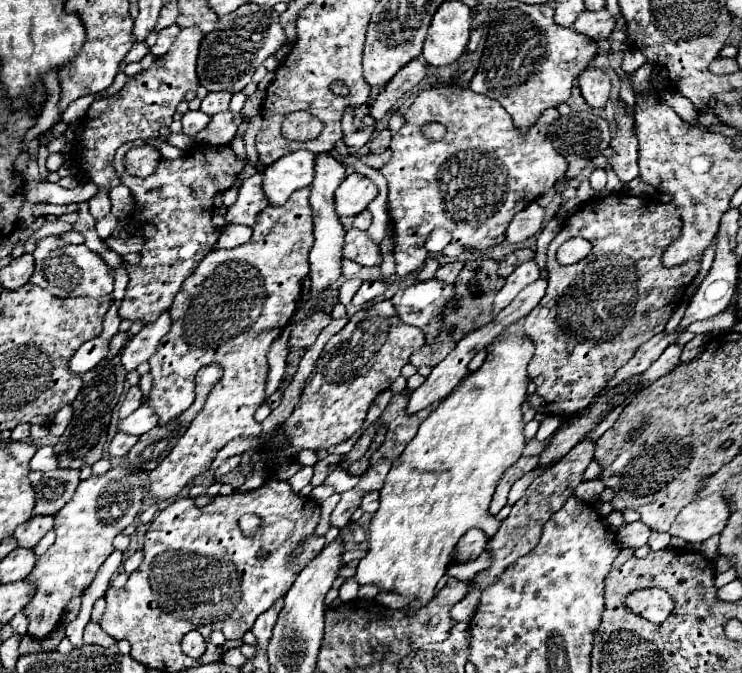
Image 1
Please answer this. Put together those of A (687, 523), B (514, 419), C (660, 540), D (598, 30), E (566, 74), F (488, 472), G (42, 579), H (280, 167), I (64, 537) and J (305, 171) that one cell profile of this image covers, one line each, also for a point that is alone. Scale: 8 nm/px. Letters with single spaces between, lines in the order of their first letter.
A
B F
C
D
E
G I
H J

